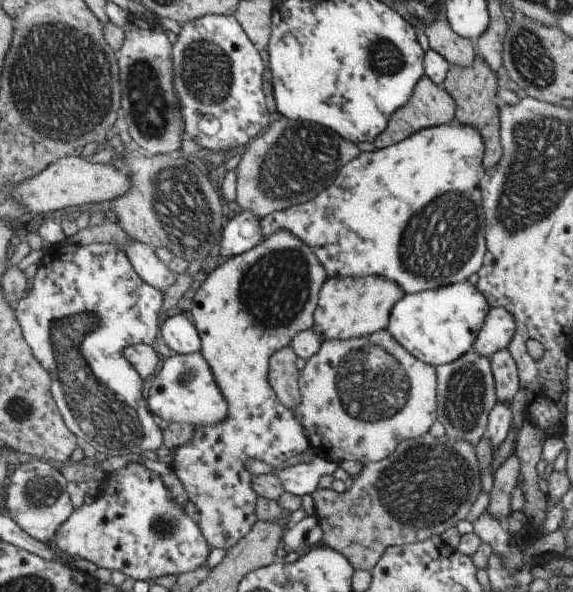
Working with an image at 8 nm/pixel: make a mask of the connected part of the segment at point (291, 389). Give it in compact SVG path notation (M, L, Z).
M291 347L279 350L270 361L270 382L279 399L291 411L302 400L300 390L301 370L297 367L298 353Z

